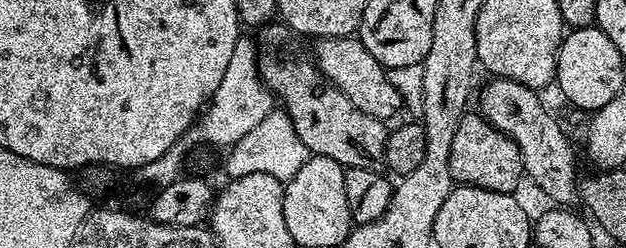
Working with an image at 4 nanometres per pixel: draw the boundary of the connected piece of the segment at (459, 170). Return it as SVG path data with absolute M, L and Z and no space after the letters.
M479 113L464 114L463 119L457 125L457 133L453 133L453 149L449 149L449 169L452 180L456 184L469 187L480 187L497 193L512 194L519 183L519 178L524 178L522 155L517 145L505 133L498 131L487 119Z

